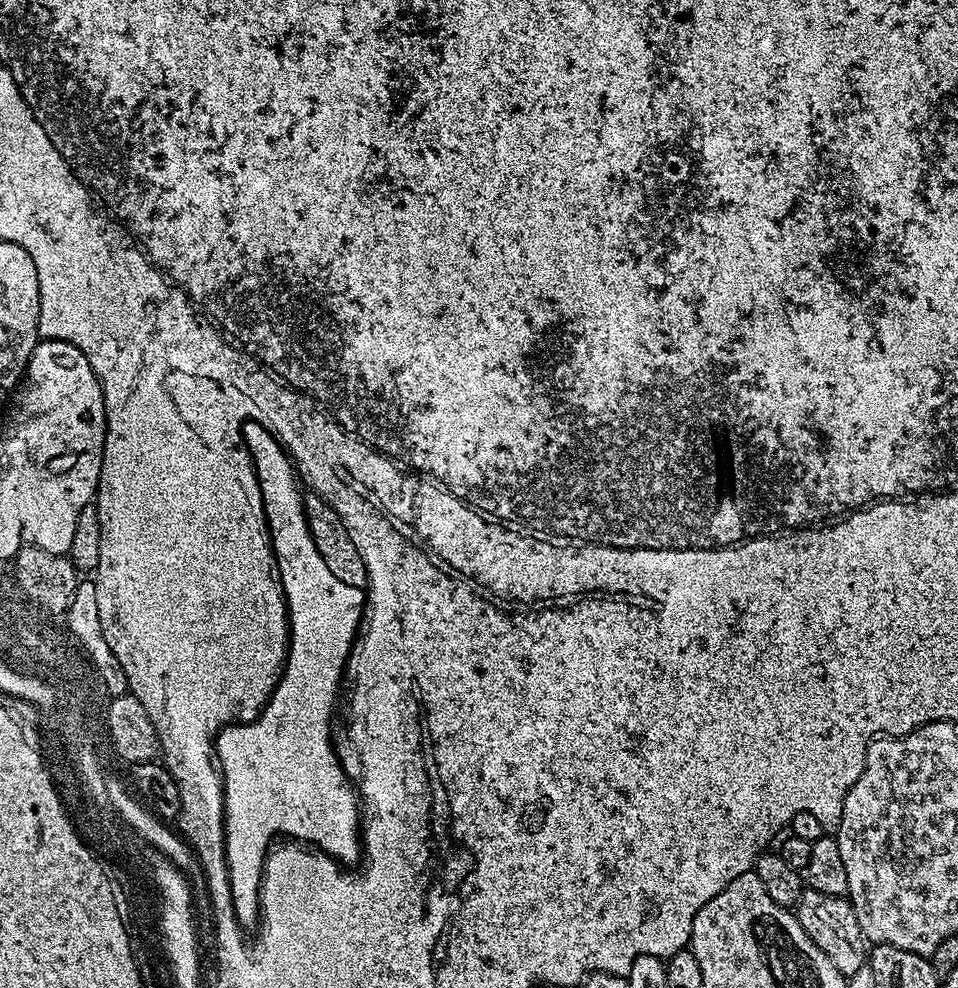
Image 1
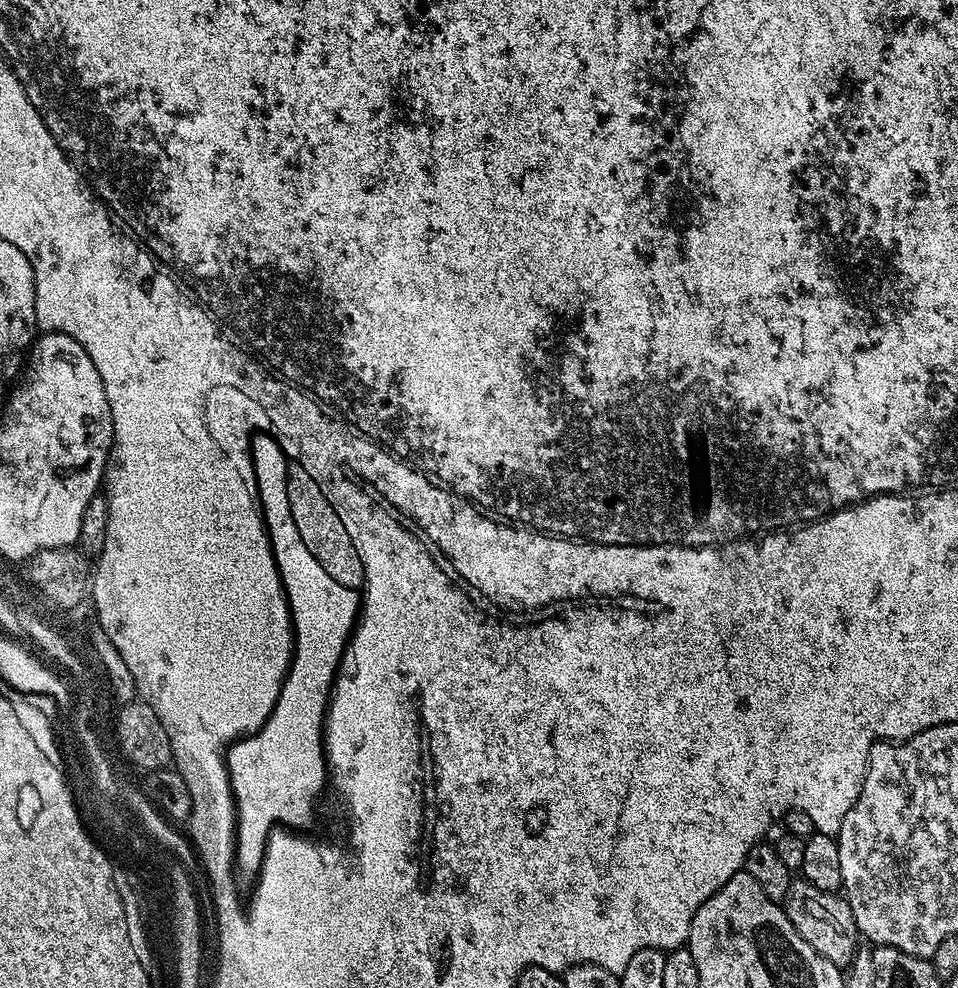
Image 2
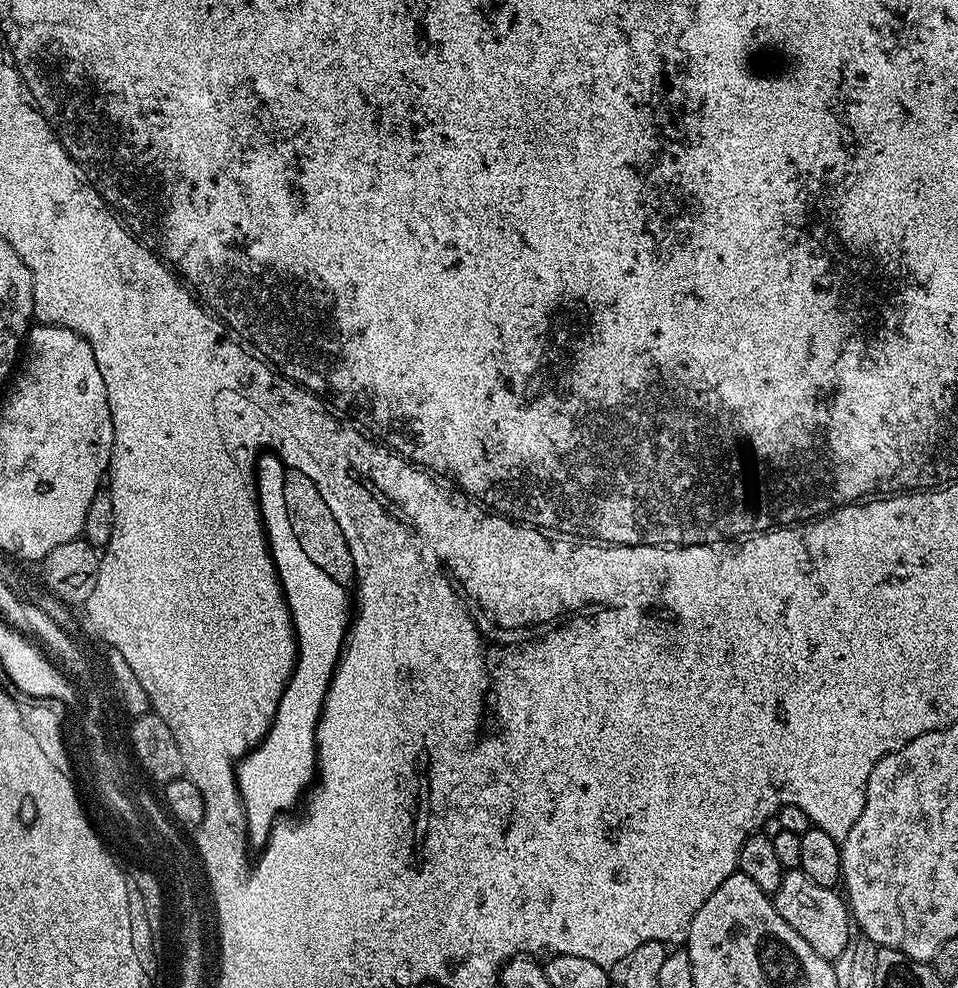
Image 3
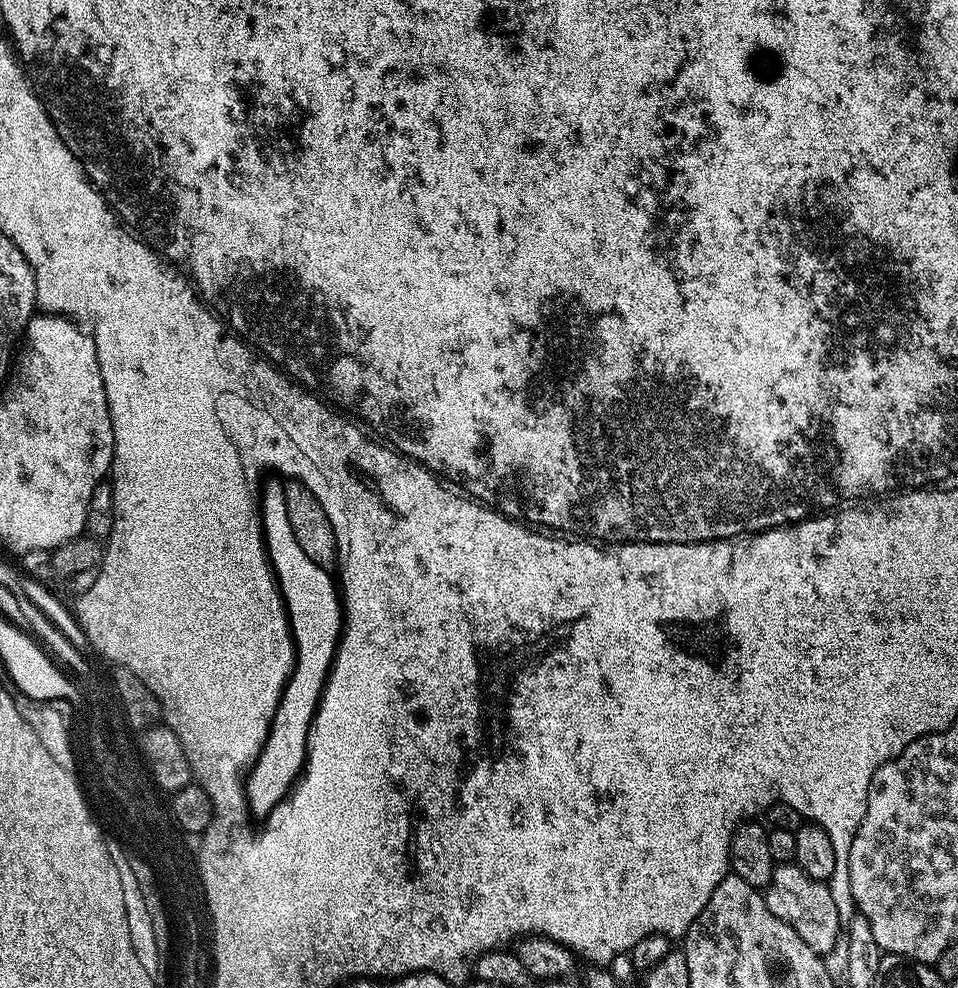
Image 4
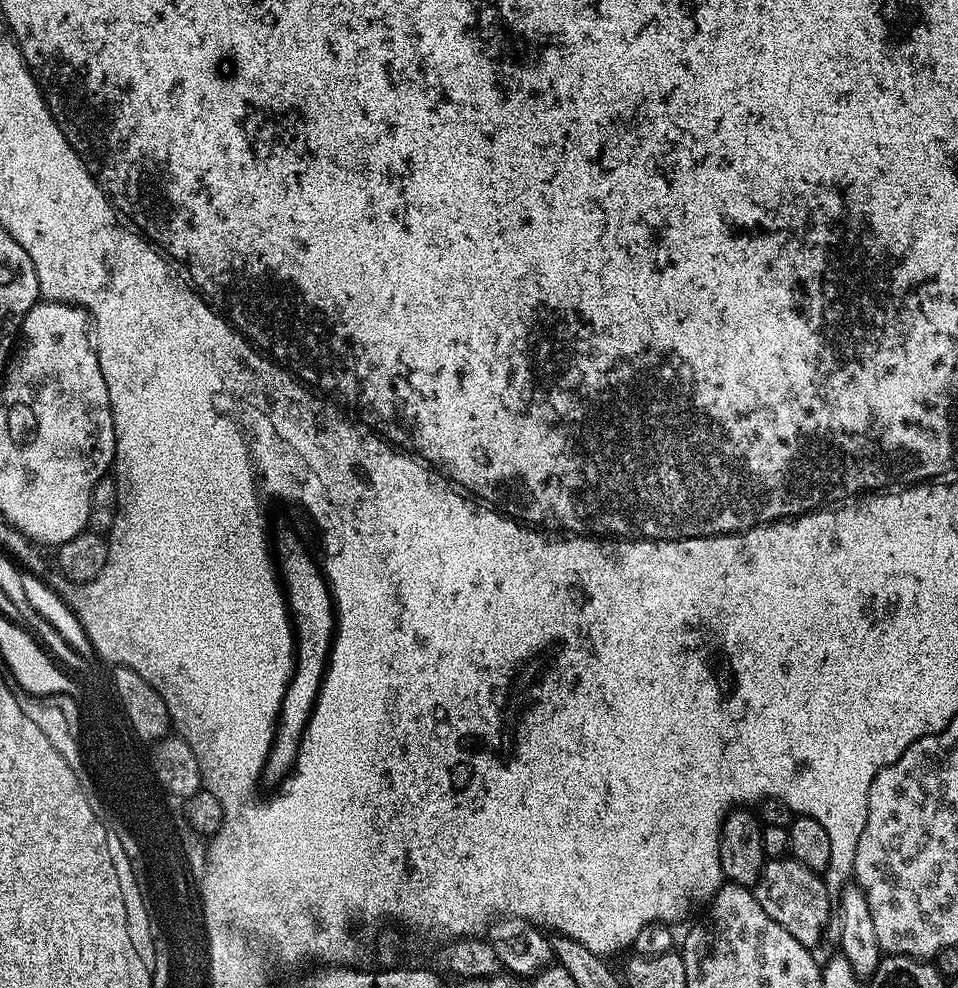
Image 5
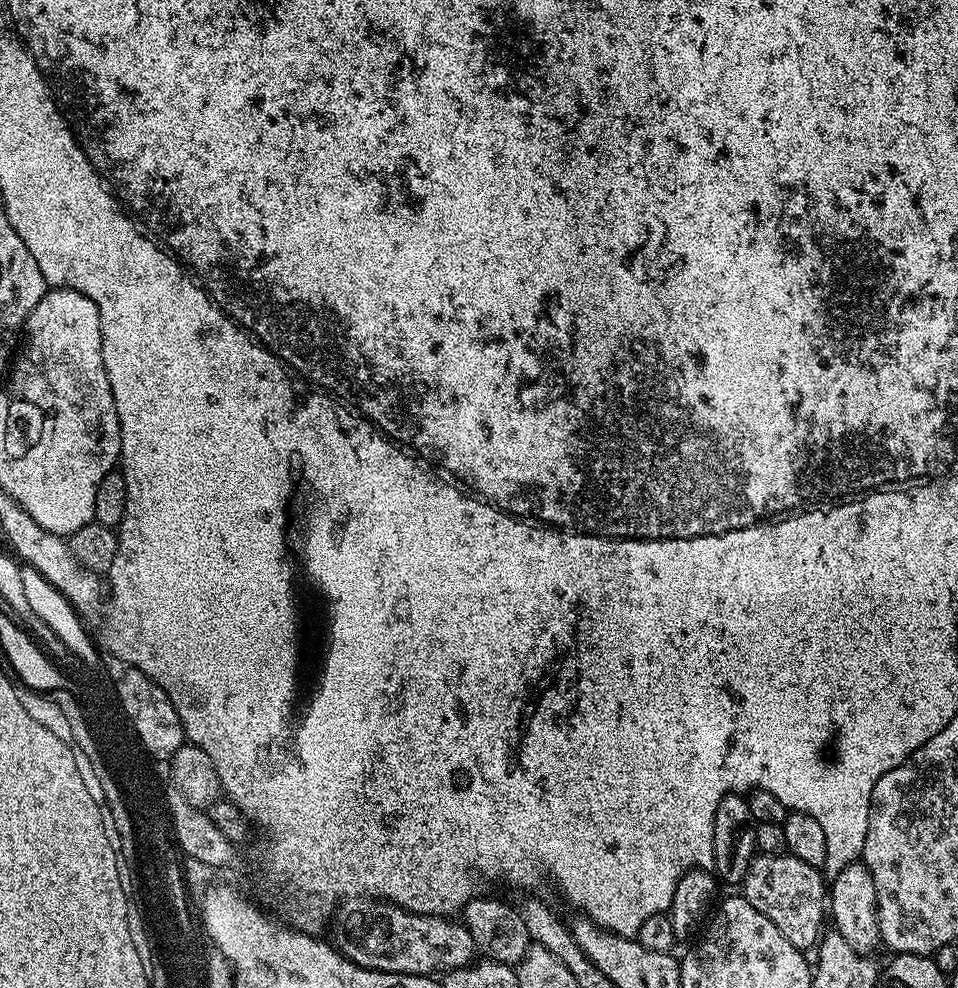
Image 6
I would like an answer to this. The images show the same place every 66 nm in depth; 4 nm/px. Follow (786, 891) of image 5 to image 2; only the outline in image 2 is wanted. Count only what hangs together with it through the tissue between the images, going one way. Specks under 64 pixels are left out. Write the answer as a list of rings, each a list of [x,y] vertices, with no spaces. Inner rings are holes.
[[[796,878],[793,879],[788,896],[782,901],[782,907],[794,930],[798,930],[798,934],[802,934],[802,938],[810,942],[818,954],[822,954],[822,958],[834,962],[841,970],[847,969],[858,947],[858,933],[854,914],[843,895],[818,890],[818,886],[810,886],[810,882]]]

